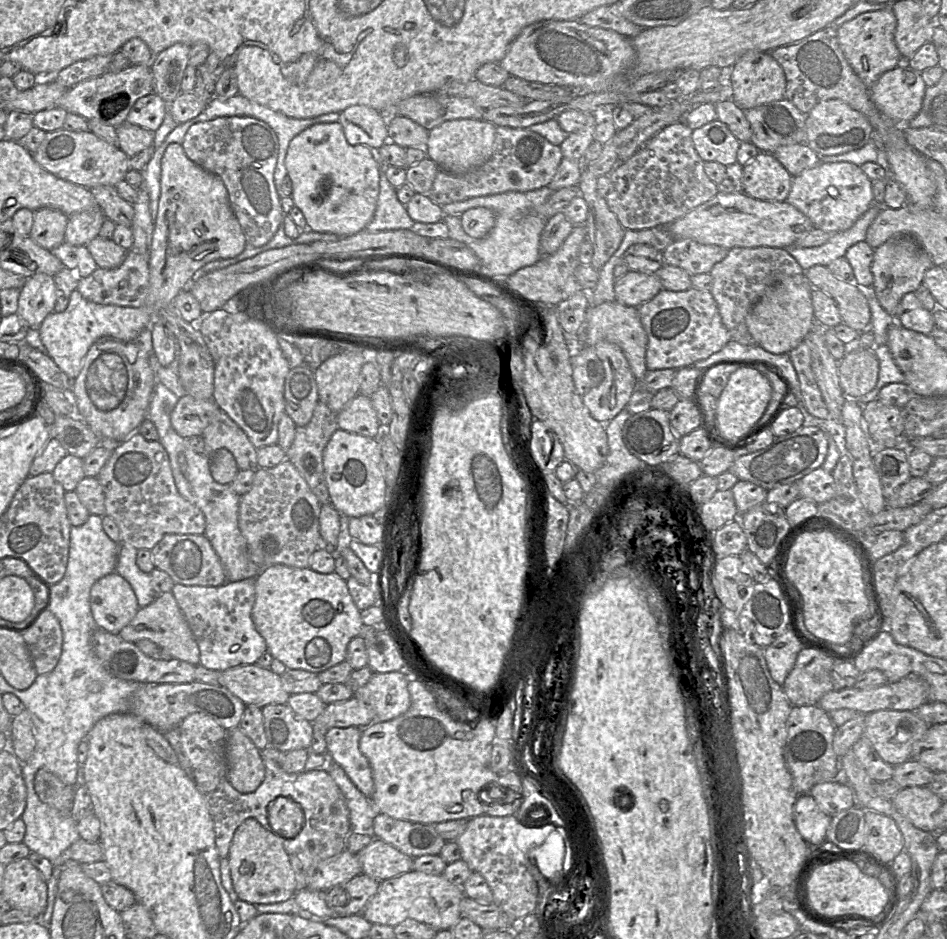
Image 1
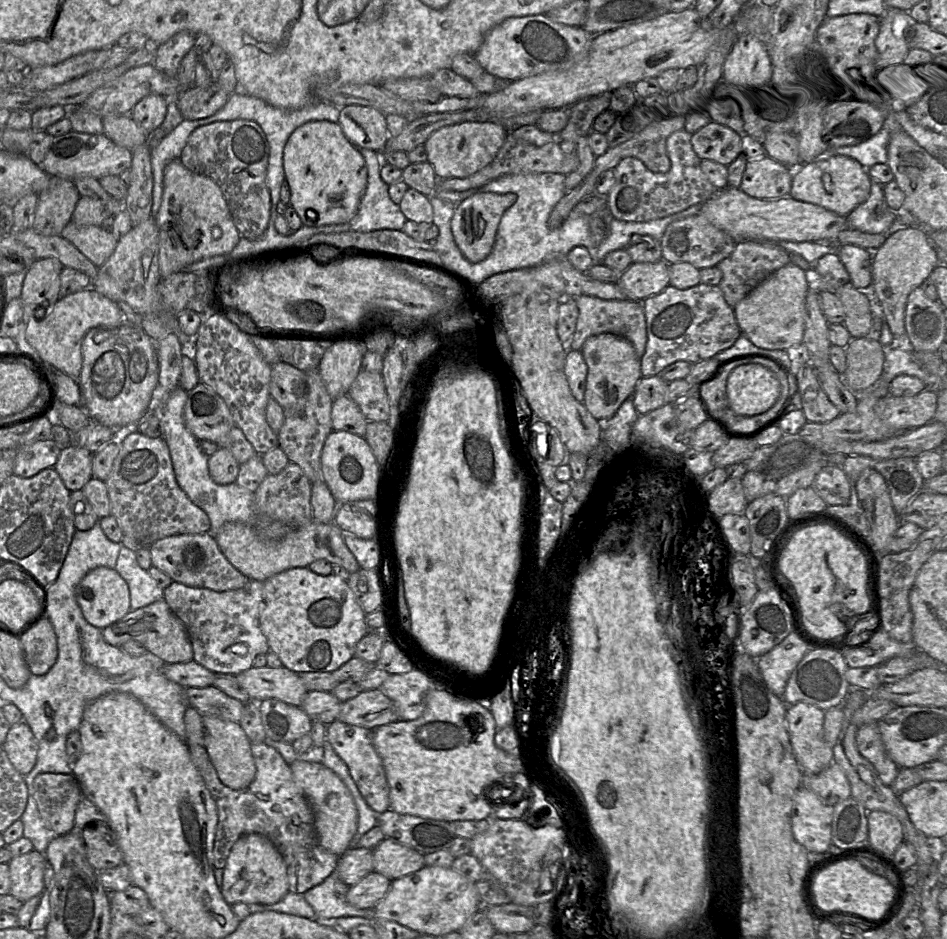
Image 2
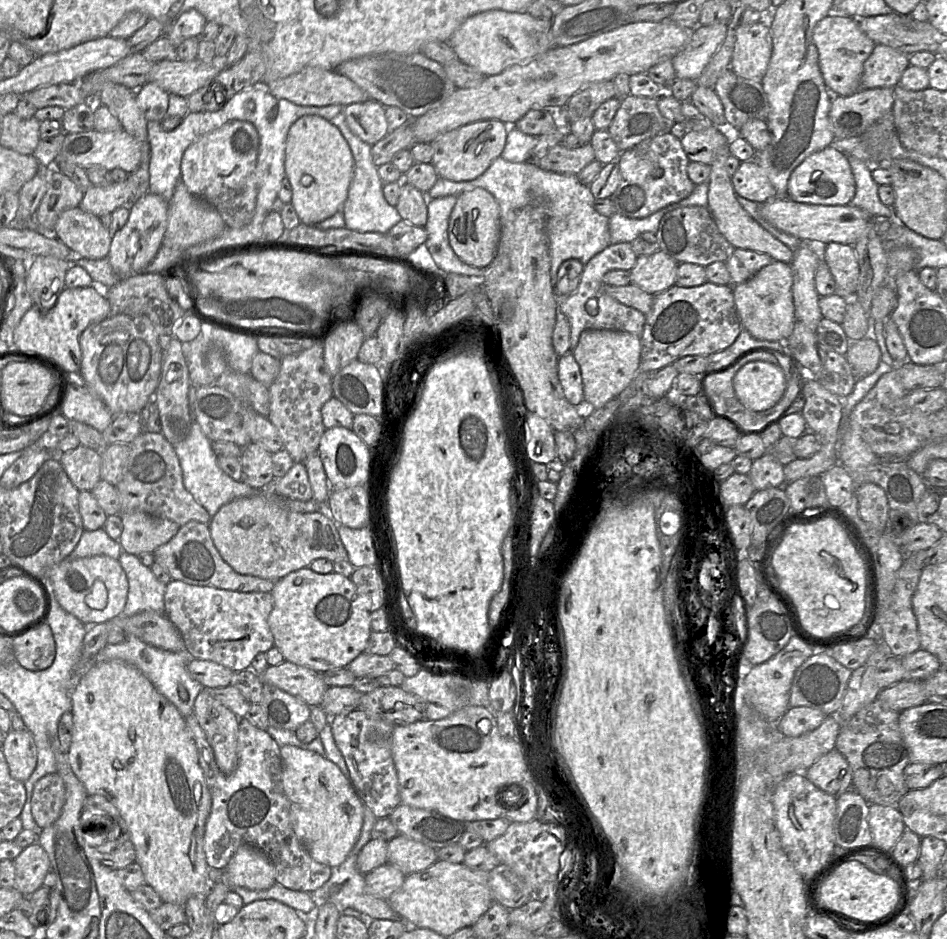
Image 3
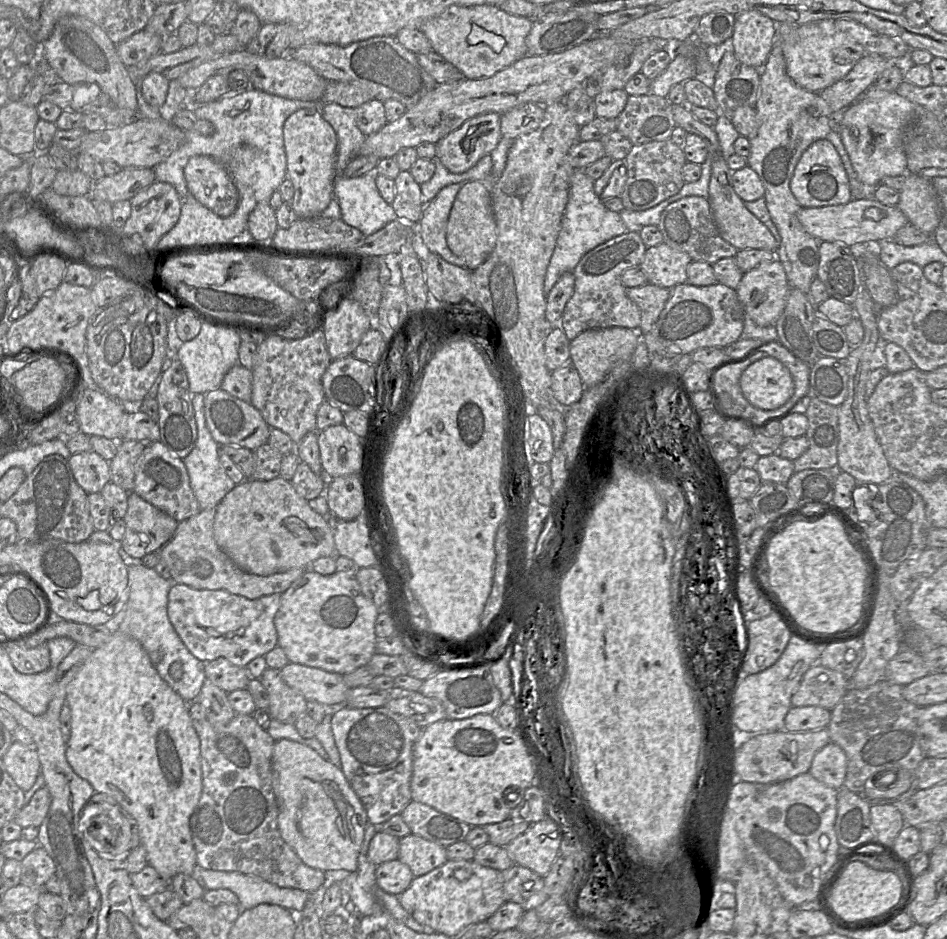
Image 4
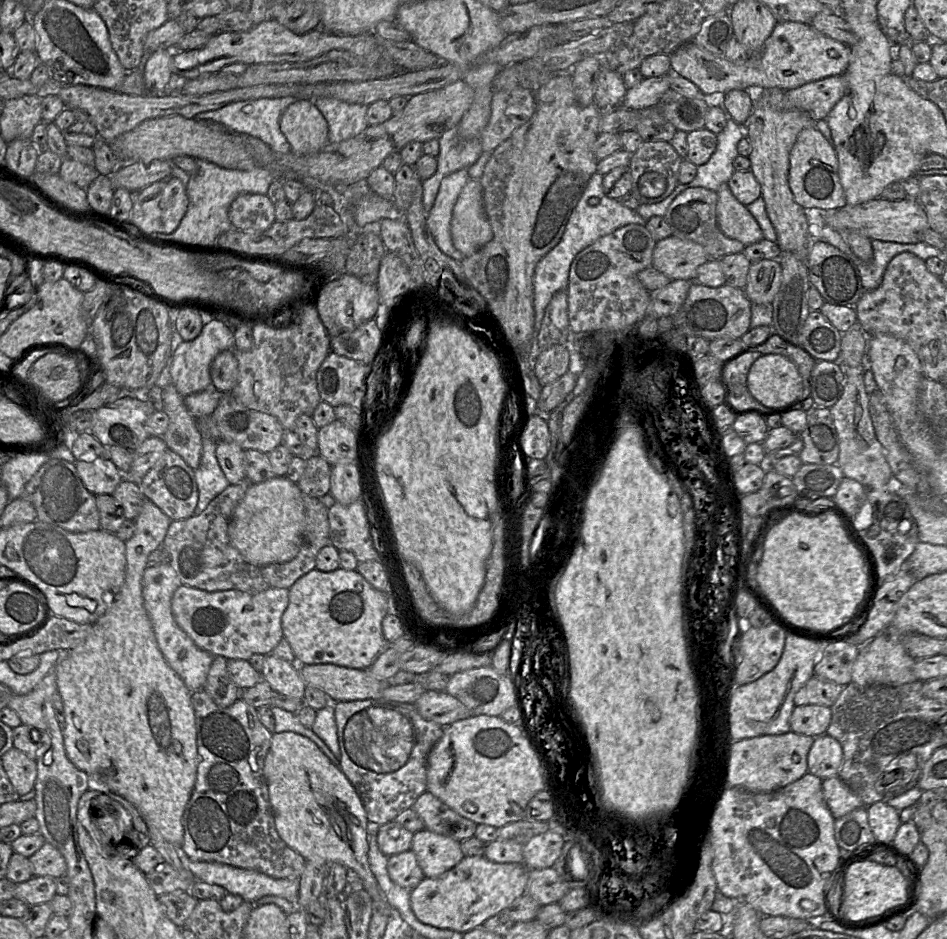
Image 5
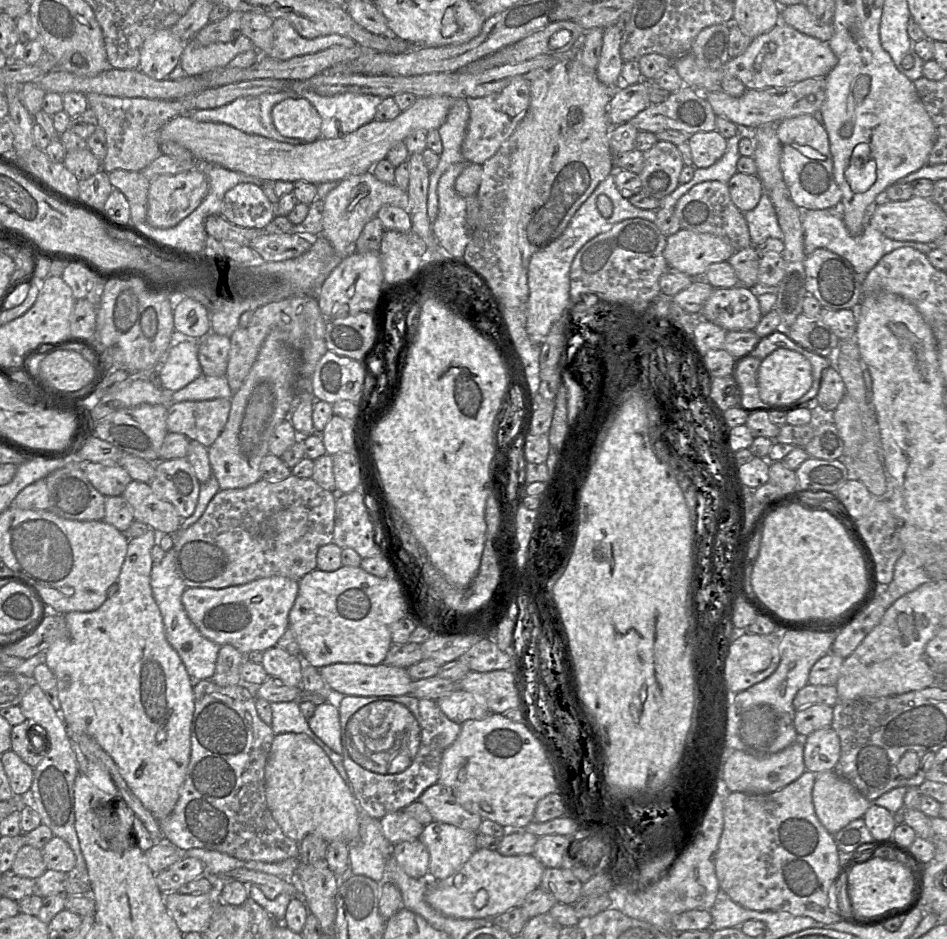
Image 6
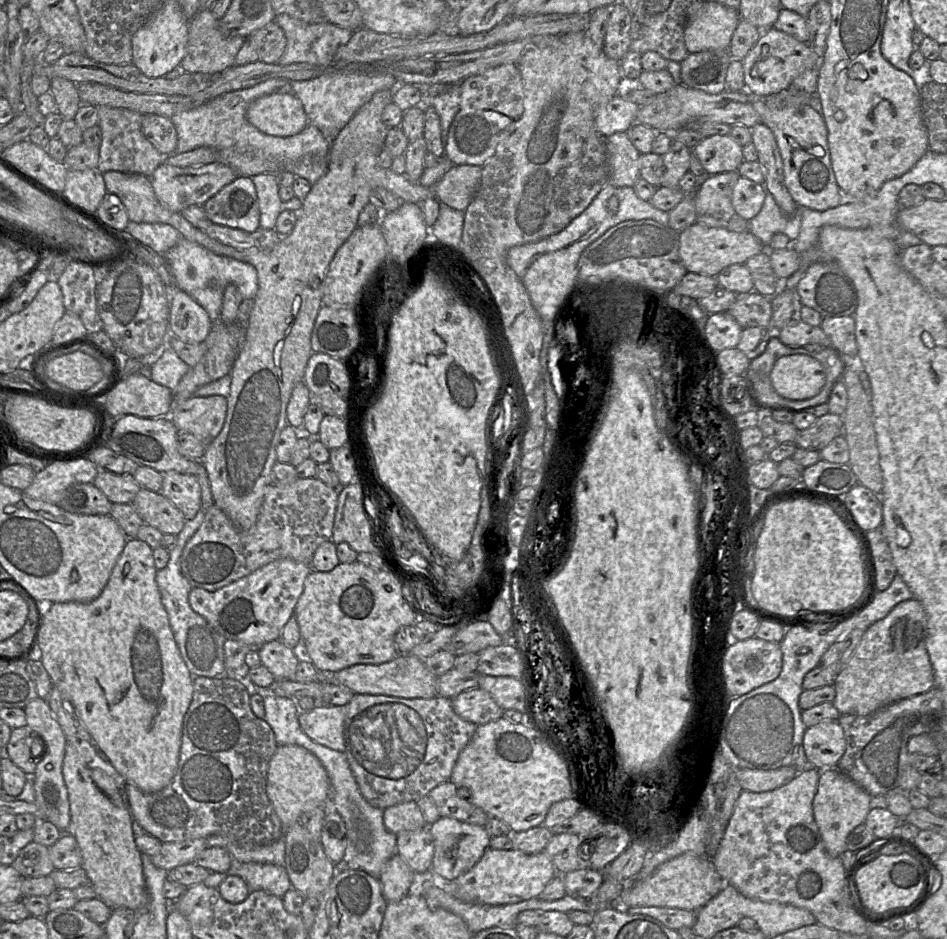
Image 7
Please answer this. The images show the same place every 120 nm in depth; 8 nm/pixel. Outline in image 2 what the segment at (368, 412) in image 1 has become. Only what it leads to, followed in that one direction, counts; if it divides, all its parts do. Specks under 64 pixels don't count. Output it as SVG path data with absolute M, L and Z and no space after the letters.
M342 395L333 400L331 420L334 431L347 431L362 437L370 422L348 395Z

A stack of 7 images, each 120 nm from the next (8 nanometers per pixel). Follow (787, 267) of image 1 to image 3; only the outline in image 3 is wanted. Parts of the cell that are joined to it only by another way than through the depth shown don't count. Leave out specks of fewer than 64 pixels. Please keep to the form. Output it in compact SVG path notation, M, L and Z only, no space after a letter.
M735 248L726 261L731 277L731 286L736 286L750 279L763 267L772 263L774 259L765 253Z

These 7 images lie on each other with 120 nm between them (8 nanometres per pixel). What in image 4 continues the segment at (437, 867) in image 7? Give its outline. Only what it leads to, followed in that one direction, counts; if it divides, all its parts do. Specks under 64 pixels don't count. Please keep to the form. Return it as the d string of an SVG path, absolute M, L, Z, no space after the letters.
M410 833L399 839L398 859L418 877L448 861L446 848Z

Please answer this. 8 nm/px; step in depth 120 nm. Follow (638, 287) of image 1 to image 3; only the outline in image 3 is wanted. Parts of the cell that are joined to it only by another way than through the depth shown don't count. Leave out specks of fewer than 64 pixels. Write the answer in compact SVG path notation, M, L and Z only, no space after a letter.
M658 250L654 254L639 256L630 270L630 284L656 295L676 285L679 263Z

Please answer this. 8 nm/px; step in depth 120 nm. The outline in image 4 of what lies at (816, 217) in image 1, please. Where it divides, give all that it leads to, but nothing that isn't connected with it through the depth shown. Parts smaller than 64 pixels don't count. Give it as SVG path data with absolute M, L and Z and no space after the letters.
M827 139L812 143L799 159L790 189L801 207L823 207L847 204L852 198L847 172L834 145Z

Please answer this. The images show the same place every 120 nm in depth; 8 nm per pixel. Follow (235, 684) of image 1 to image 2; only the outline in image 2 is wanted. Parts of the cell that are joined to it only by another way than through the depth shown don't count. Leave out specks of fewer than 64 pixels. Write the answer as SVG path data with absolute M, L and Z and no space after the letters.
M286 667L250 669L236 675L239 685L248 693L251 701L261 702L275 698L300 707L308 693L300 676Z

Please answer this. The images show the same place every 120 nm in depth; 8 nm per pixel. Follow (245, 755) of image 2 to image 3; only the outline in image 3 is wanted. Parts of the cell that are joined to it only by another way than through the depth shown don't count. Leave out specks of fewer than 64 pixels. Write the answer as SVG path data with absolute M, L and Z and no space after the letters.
M204 689L194 701L193 713L213 750L218 768L224 774L231 774L238 763L240 719Z

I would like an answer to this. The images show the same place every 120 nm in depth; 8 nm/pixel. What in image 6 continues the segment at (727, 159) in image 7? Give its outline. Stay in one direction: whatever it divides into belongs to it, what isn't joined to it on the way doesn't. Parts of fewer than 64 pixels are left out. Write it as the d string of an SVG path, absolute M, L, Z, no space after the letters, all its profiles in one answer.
M716 130L698 132L688 138L695 168L707 168L718 161L726 151L727 139Z

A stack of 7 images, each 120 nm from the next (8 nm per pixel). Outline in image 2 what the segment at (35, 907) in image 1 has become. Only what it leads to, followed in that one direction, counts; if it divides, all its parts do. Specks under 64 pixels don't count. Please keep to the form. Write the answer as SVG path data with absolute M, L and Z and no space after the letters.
M33 849L13 857L8 865L11 878L10 894L21 902L26 902L45 889L45 854Z

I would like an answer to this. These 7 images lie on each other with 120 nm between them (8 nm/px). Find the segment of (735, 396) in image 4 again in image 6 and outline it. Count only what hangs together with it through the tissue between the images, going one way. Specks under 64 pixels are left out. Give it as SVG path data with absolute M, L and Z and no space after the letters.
M747 355L733 370L732 375L740 389L740 407L743 409L769 406L761 400L758 391L758 370L761 362L759 358Z

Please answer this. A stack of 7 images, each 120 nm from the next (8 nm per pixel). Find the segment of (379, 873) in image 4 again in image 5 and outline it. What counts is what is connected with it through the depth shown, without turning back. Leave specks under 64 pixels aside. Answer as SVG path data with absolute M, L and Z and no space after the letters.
M411 850L389 856L387 871L395 884L407 890L414 889L425 877Z

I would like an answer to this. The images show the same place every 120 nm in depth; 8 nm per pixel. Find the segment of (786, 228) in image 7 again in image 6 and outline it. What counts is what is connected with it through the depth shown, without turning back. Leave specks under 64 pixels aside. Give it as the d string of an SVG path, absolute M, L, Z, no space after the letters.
M763 192L754 209L743 212L743 214L748 225L752 245L757 246L770 237L783 241L783 232L767 192Z

